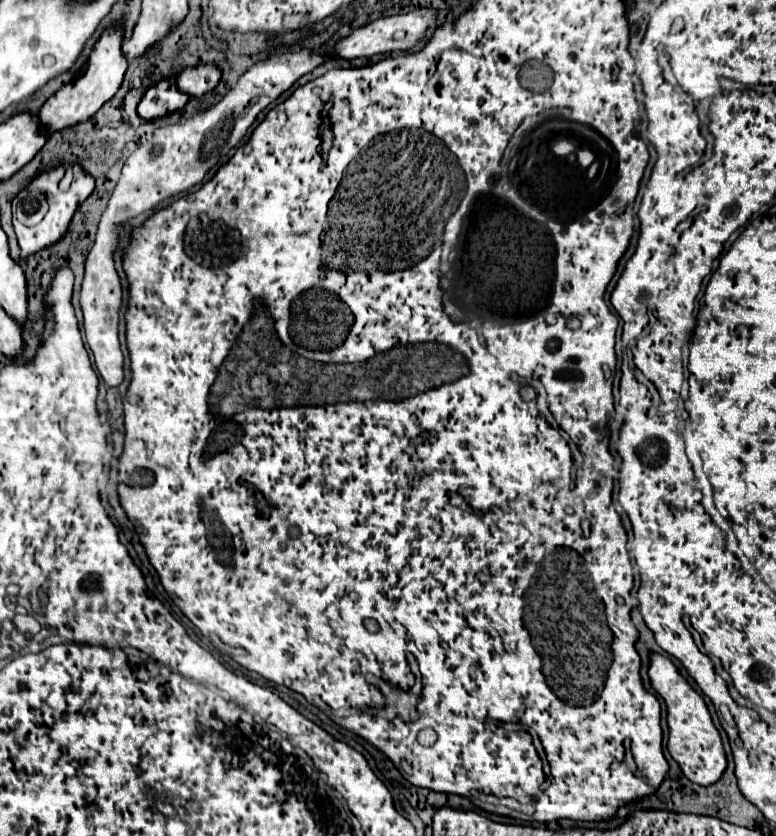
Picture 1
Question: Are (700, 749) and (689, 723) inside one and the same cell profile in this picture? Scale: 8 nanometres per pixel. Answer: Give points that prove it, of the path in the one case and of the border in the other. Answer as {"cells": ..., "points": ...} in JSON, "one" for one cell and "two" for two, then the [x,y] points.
{"cells":"one","points":[[695,746]]}

